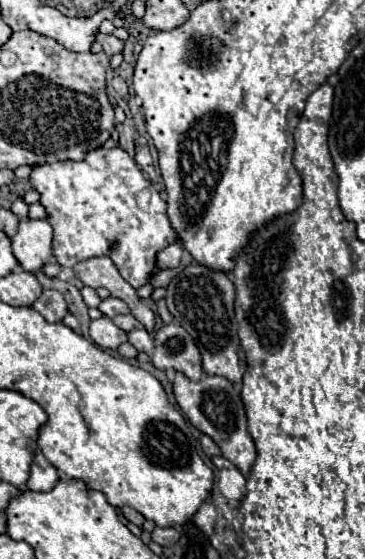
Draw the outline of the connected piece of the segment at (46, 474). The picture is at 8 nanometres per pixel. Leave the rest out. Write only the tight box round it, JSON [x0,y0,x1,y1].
[26,450,58,492]

